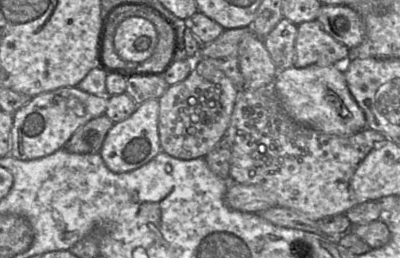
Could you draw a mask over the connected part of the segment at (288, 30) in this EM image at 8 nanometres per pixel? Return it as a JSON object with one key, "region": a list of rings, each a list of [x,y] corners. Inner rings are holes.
{"region":[[[282,18],[263,40],[278,70],[294,66],[297,25]]]}

